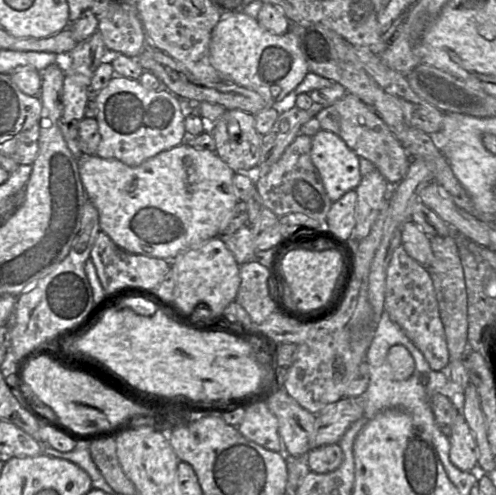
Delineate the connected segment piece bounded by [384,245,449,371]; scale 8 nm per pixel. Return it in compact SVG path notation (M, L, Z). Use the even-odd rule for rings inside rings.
M402 245L394 250L388 265L384 310L421 351L431 369L447 369L449 353L431 276L427 268L411 258Z

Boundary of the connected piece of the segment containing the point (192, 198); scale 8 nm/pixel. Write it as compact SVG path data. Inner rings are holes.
M189 138L175 147L164 150L155 156L146 159L140 165L135 167L128 166L117 159L101 158L96 154L81 155L77 159L80 178L87 199L92 202L99 214L100 229L106 233L118 247L130 253L172 261L185 250L201 245L209 239L219 236L219 232L224 228L225 223L232 216L232 211L235 205L240 201L236 195L236 189L233 184L235 172L217 155L215 151L199 149L190 144Z

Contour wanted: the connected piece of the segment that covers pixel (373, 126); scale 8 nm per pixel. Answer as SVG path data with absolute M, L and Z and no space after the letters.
M347 93L331 106L321 109L315 118L321 129L335 133L359 157L371 161L391 186L406 176L411 158L377 112L355 95Z

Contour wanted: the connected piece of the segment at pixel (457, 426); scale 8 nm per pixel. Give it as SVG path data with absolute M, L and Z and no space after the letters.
M462 413L455 420L449 442L449 457L452 464L462 471L476 471L478 449Z

